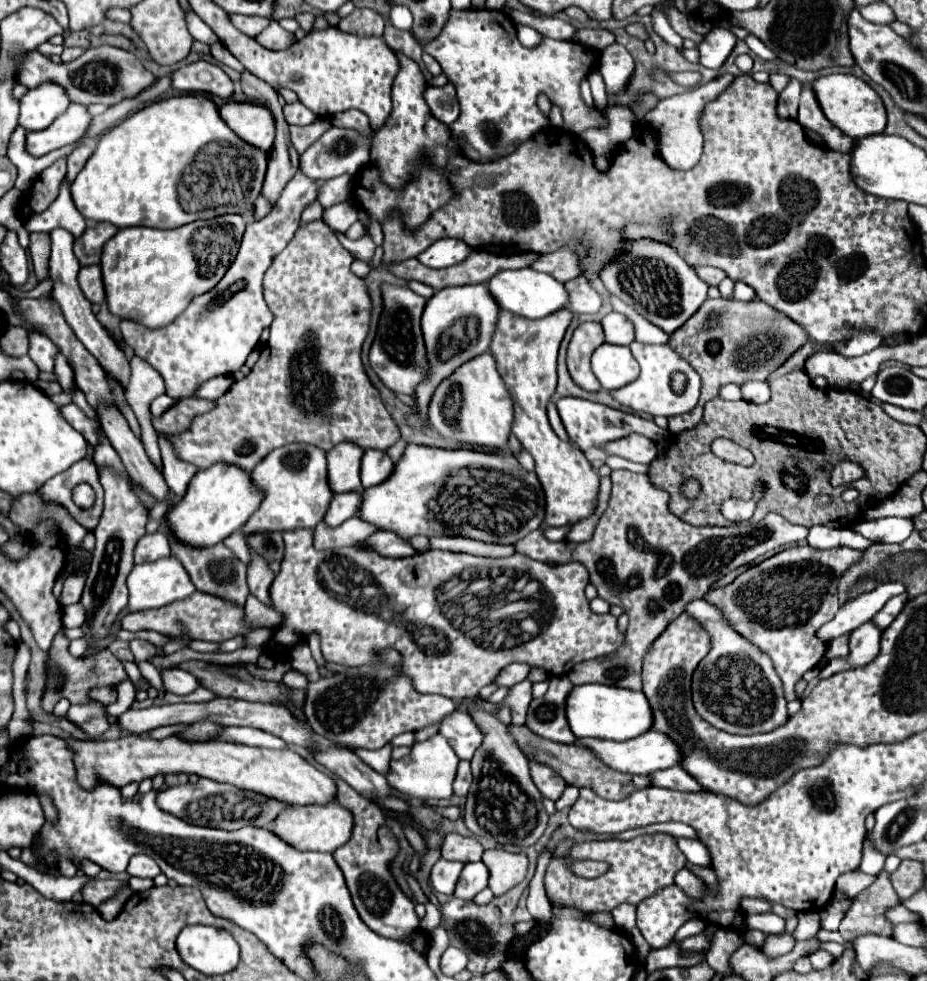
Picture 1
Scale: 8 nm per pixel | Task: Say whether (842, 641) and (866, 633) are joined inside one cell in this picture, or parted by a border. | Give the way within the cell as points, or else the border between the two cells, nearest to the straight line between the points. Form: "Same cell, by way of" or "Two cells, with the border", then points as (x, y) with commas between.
Two cells, with the border (827, 661), (831, 661), (838, 657), (847, 657), (849, 655), (850, 633)

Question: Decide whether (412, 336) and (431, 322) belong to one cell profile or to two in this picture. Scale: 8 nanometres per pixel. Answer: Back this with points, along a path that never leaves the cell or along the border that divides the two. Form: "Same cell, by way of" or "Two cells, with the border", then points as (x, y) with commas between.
Two cells, with the border (414, 397), (418, 385), (425, 382), (430, 374), (430, 364), (421, 328), (421, 318), (427, 299)

